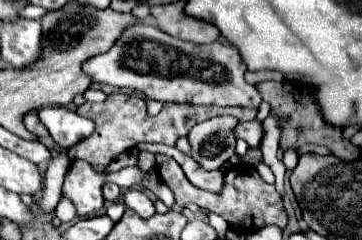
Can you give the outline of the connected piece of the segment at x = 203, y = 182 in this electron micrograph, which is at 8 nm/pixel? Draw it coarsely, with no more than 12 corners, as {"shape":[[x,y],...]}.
{"shape":[[141,144],[139,150],[167,154],[197,188],[219,192],[221,170],[205,172],[189,154],[173,146]]}

